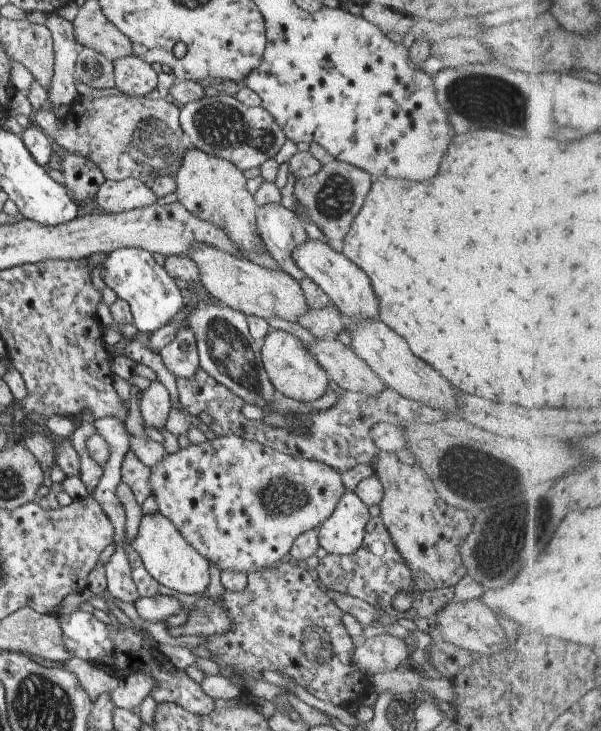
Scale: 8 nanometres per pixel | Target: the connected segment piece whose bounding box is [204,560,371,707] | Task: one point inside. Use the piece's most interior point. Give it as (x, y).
(282, 621)

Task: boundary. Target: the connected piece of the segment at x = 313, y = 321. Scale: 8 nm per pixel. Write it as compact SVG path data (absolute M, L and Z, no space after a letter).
M329 304L326 308L307 308L296 323L316 339L335 339L342 331L342 318L338 310Z

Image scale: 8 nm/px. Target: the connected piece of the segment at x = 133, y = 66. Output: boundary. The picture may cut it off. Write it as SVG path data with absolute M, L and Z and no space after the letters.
M137 57L112 61L114 87L128 97L142 97L156 88L156 74L151 66Z

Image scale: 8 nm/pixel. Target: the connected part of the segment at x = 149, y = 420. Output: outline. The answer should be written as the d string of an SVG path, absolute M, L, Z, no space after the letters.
M153 380L139 398L139 412L145 426L161 430L170 412L167 390L160 384L160 380Z

